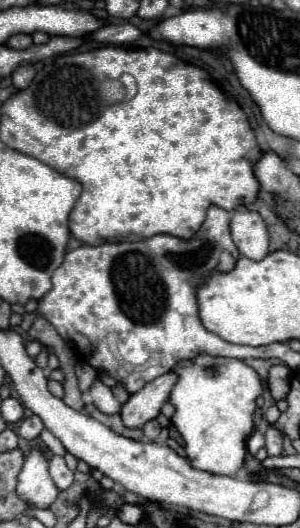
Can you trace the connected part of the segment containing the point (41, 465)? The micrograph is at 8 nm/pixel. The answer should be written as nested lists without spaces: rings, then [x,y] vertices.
[[[32,450],[26,456],[18,474],[16,492],[32,508],[48,508],[56,500],[58,488],[48,474],[48,462],[40,450]]]

